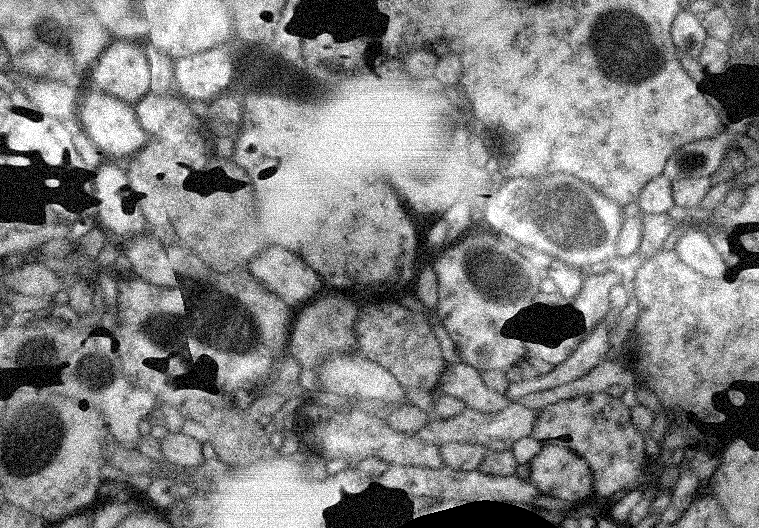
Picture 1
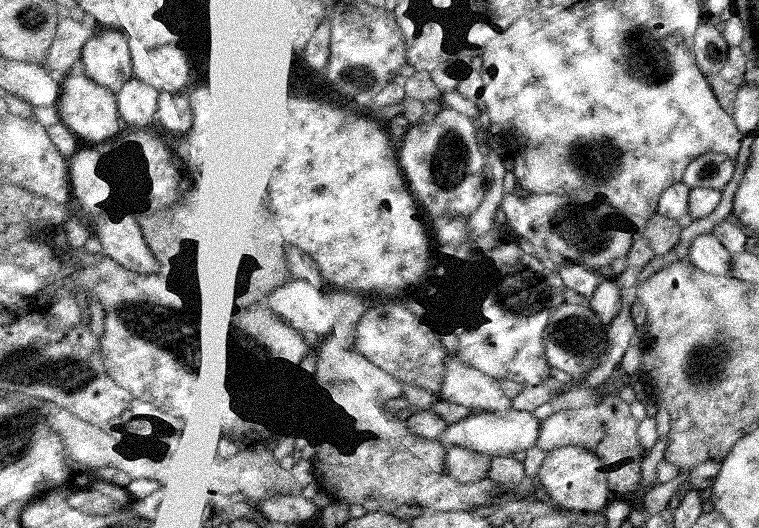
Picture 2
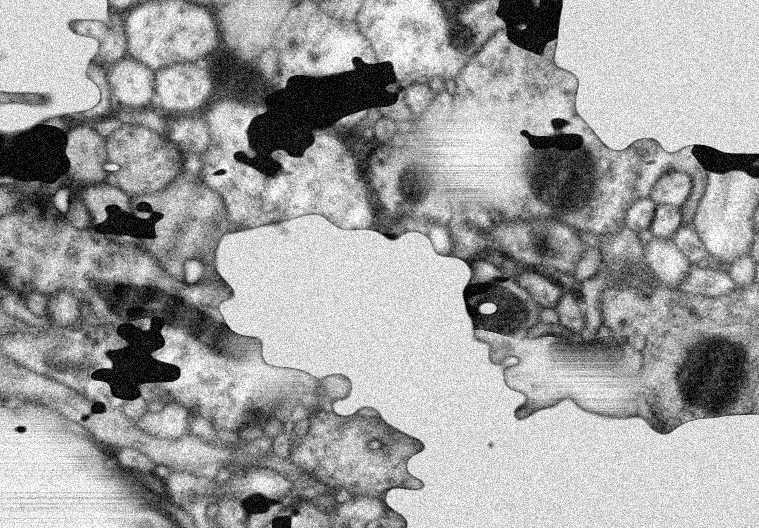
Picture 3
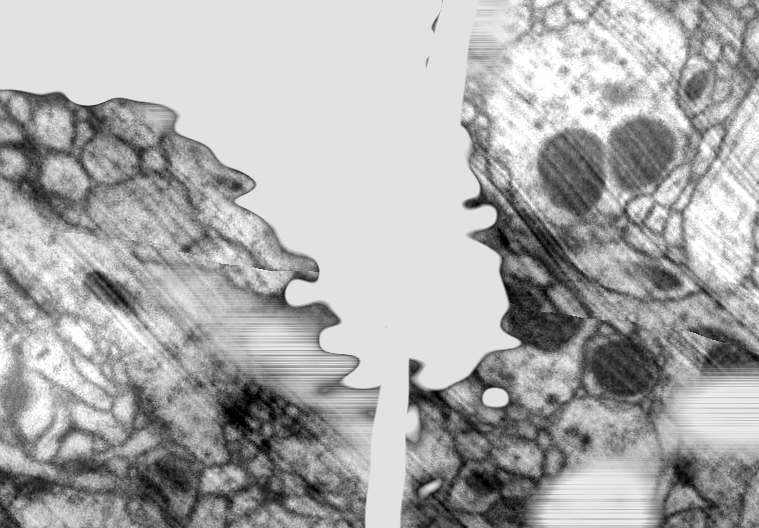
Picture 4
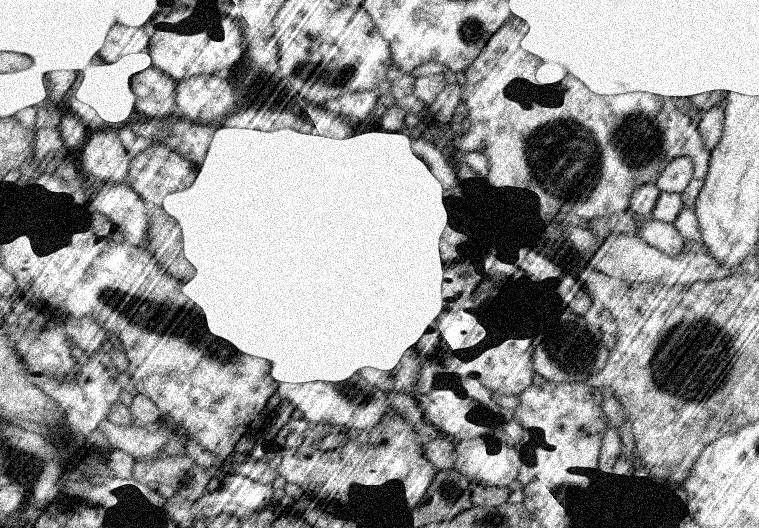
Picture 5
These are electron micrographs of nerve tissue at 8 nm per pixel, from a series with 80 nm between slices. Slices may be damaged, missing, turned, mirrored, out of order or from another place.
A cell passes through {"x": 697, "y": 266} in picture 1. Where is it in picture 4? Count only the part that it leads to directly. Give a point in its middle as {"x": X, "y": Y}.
{"x": 639, "y": 237}

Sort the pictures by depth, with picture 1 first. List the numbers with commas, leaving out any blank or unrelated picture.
1, 2, 3, 5, 4

